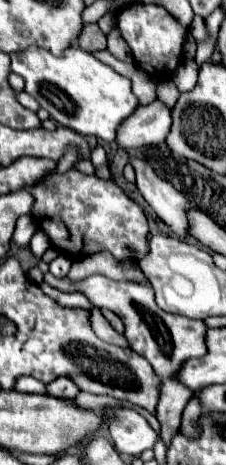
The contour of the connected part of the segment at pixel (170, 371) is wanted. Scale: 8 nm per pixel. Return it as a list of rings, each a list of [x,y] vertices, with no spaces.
[[[51,272],[45,274],[45,282],[49,286],[61,290],[61,292],[81,292],[89,298],[89,302],[93,306],[109,308],[117,316],[121,316],[121,320],[125,324],[125,338],[129,342],[129,348],[135,350],[137,354],[141,354],[143,358],[147,358],[147,362],[153,366],[155,374],[163,382],[161,398],[159,398],[159,404],[157,404],[157,420],[161,422],[163,440],[169,446],[171,434],[181,424],[183,408],[189,402],[189,398],[193,396],[193,390],[177,380],[177,374],[187,360],[201,358],[207,352],[207,346],[205,346],[207,326],[205,326],[205,322],[203,320],[191,320],[191,318],[185,318],[185,316],[179,316],[179,314],[163,312],[155,304],[153,288],[147,286],[147,284],[141,284],[141,282],[121,282],[121,280],[111,280],[111,278],[99,276],[99,274],[87,276],[81,282],[73,282],[67,276],[55,278]]]

